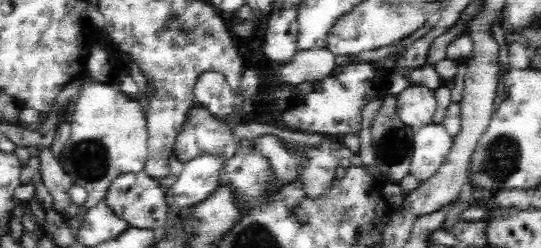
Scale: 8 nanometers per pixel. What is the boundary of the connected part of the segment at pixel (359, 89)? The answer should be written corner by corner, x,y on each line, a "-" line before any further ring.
364,62
335,68
328,77
317,82
314,89
306,96
304,107
297,109
289,106
285,111
281,111
282,124
292,131
307,131
323,136
362,133
361,111
379,94
379,85
387,78
387,76
373,77
371,66
371,62

